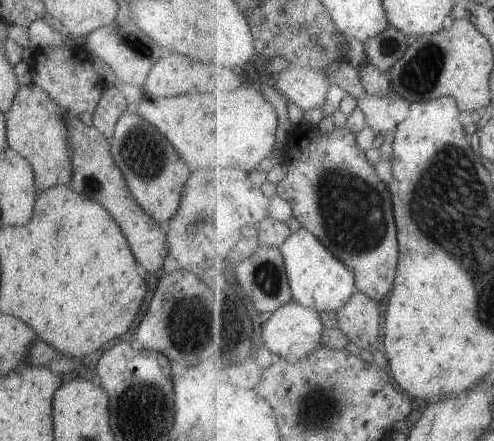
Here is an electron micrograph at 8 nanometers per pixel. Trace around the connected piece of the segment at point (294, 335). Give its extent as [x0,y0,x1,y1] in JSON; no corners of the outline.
[260,300,324,362]

